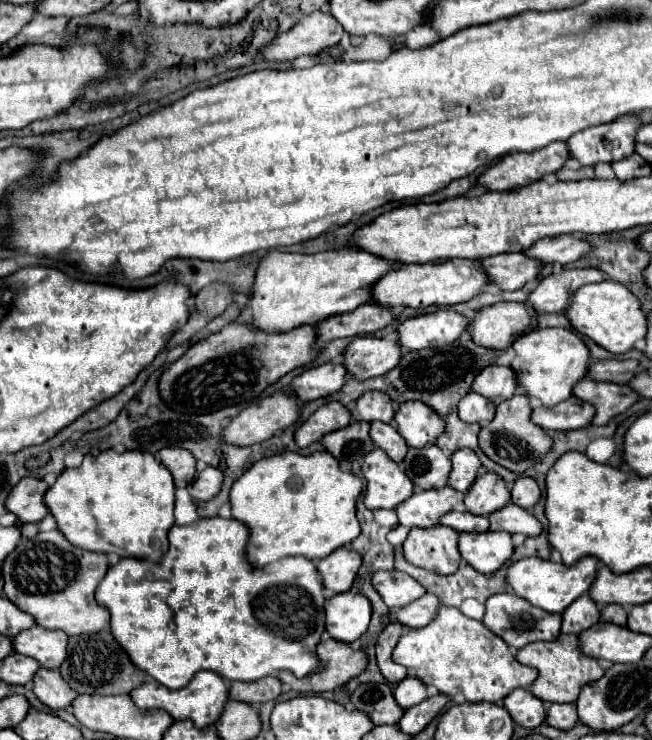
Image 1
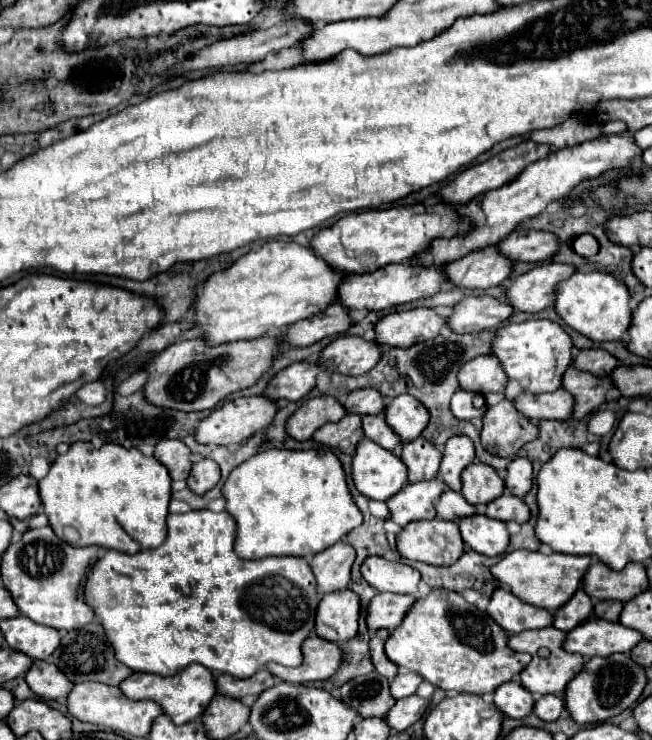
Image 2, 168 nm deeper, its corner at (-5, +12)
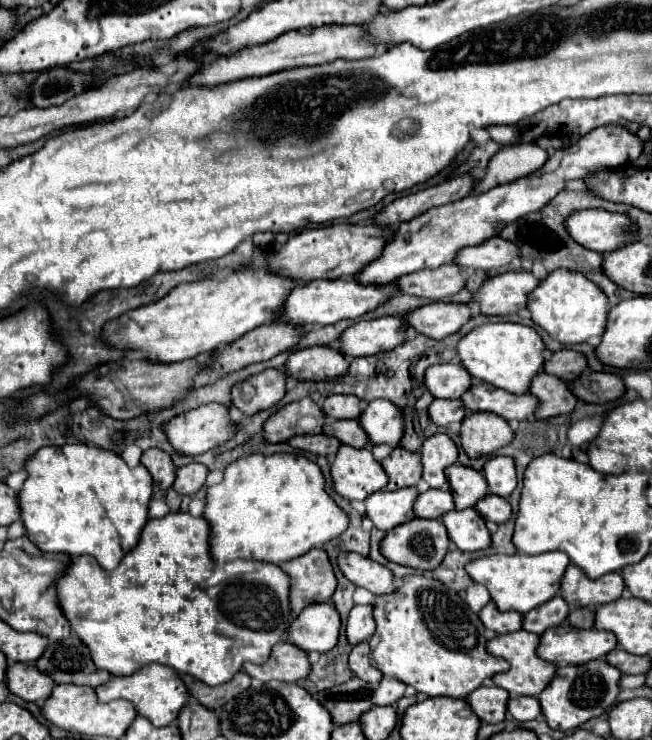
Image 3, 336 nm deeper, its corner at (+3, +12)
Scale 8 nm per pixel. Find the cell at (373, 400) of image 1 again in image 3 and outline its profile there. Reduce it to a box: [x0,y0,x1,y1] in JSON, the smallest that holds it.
[322,394,362,420]

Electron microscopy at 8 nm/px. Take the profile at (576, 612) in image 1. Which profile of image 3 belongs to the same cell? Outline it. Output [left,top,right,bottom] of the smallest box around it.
[524,596,570,634]

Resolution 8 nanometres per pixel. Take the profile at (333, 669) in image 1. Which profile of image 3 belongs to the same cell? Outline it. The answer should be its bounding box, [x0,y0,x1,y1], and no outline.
[244,642,312,682]

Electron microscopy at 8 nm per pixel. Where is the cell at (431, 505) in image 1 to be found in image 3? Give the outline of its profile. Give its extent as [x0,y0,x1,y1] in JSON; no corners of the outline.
[364,488,416,530]

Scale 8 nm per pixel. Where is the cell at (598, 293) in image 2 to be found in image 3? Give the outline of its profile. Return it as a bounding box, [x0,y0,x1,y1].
[528,270,608,344]

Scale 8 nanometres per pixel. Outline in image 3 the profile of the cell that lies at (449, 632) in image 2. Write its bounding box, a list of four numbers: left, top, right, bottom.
[370,574,510,698]

